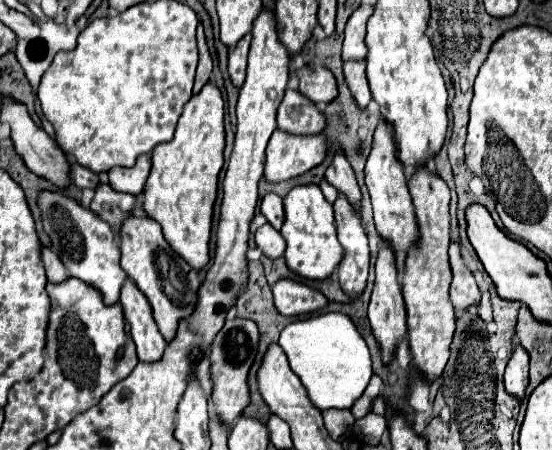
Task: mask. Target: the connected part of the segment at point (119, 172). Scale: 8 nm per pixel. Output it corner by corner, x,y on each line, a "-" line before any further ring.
142,154
136,158
136,164
130,168
112,168
108,172
110,186
114,190
138,196
144,190
148,172
150,172
150,154

